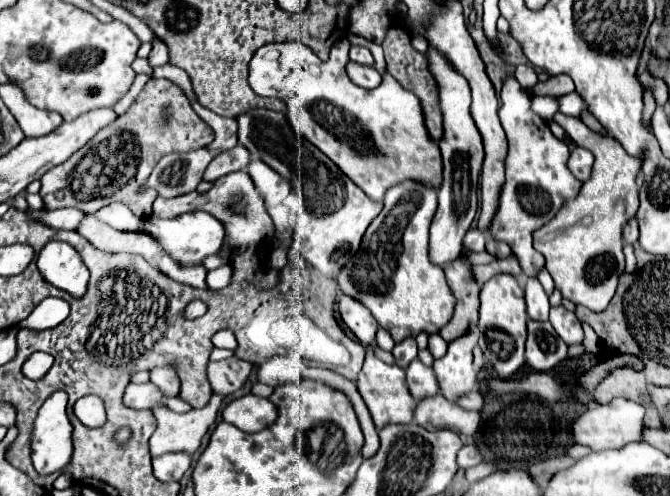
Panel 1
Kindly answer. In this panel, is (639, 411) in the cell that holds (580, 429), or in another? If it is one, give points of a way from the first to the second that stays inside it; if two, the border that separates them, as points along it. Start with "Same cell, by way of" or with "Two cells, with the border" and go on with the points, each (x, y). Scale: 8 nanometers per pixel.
Same cell, by way of (609, 425)

